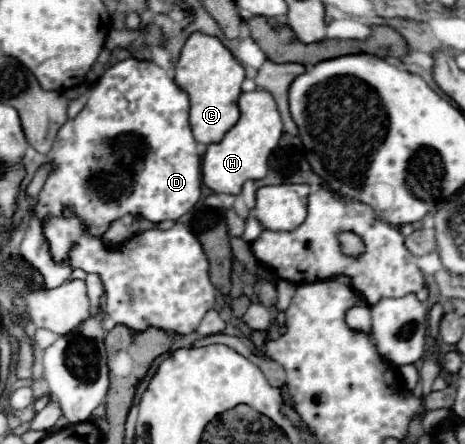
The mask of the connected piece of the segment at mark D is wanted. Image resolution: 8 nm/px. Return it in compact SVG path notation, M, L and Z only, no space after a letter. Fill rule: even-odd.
M126 59L116 65L112 65L100 81L92 87L86 107L74 117L68 119L62 129L56 135L54 147L48 153L48 157L54 159L54 171L50 171L38 203L34 205L34 219L30 221L30 227L24 235L20 257L28 263L30 269L38 271L42 275L42 289L54 289L60 287L72 273L68 263L54 263L48 253L48 243L40 233L42 217L46 215L62 215L62 209L66 205L74 207L74 215L82 217L94 235L102 235L108 225L126 213L130 215L142 215L152 223L160 223L166 219L178 221L184 213L188 213L200 199L200 185L202 185L202 165L200 165L200 153L198 143L192 137L190 123L188 123L188 95L166 75L164 69L160 69L156 63L150 61L136 61ZM136 135L138 143L146 143L146 149L140 151L136 145L128 143L126 137ZM104 175L124 175L128 177L128 185L122 189L118 197L102 197L98 191L98 183Z

